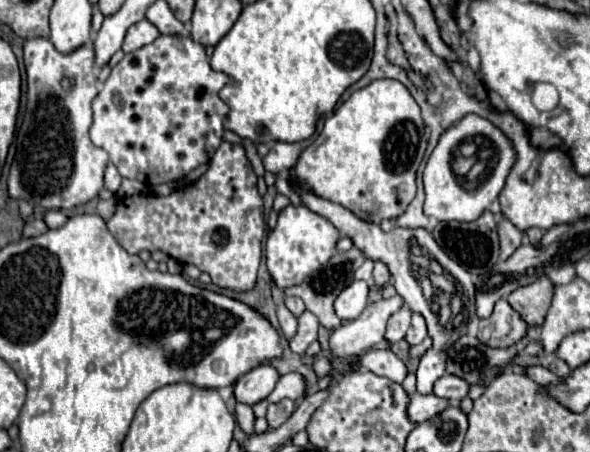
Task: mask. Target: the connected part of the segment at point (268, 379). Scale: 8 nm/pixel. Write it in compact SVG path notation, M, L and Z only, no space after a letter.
M270 364L258 366L252 372L240 376L238 382L234 384L236 402L254 406L256 402L264 400L274 390L274 386L278 382L276 378L278 378L278 372Z

